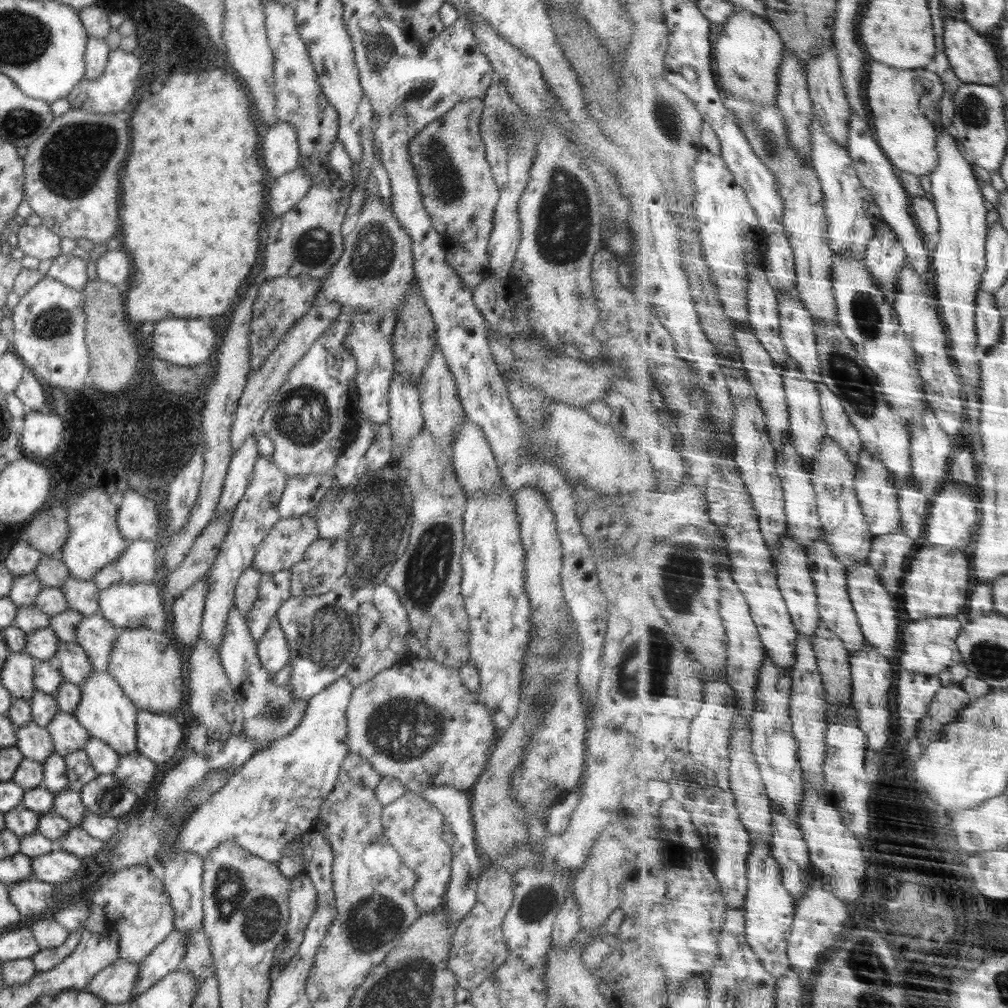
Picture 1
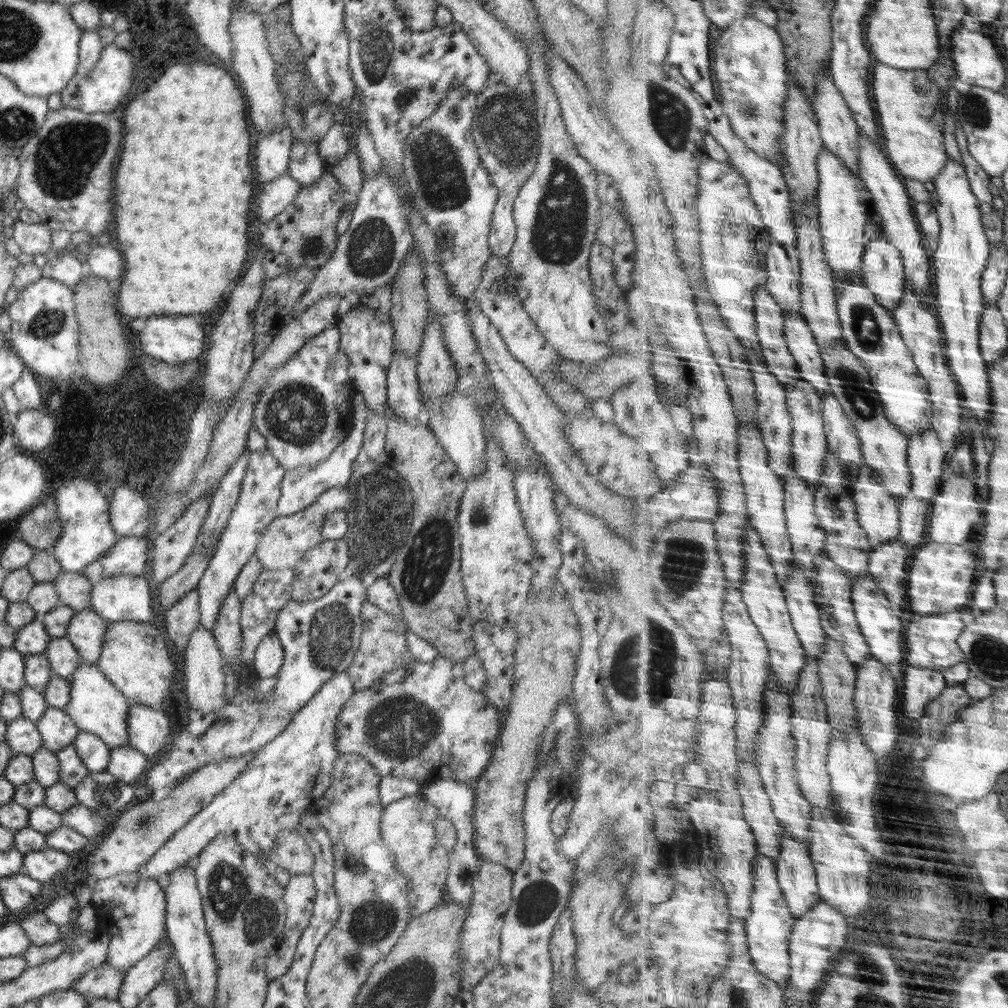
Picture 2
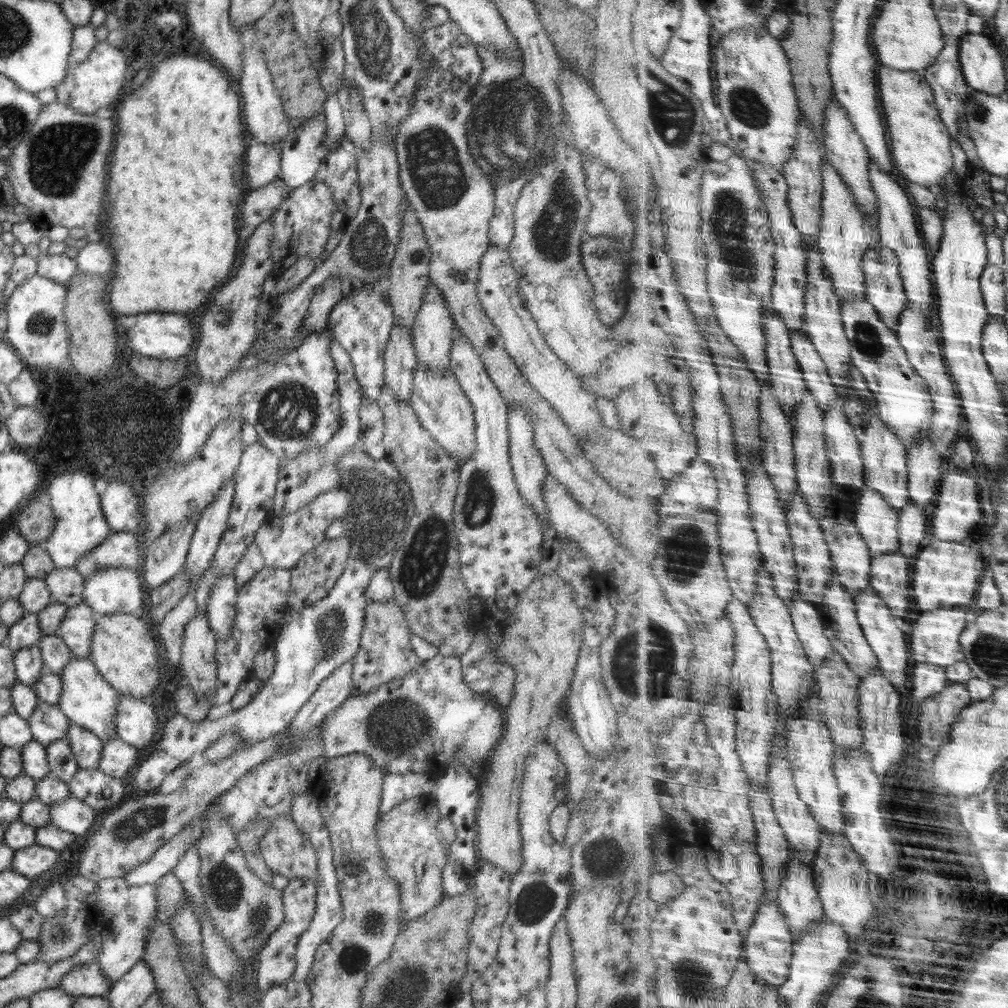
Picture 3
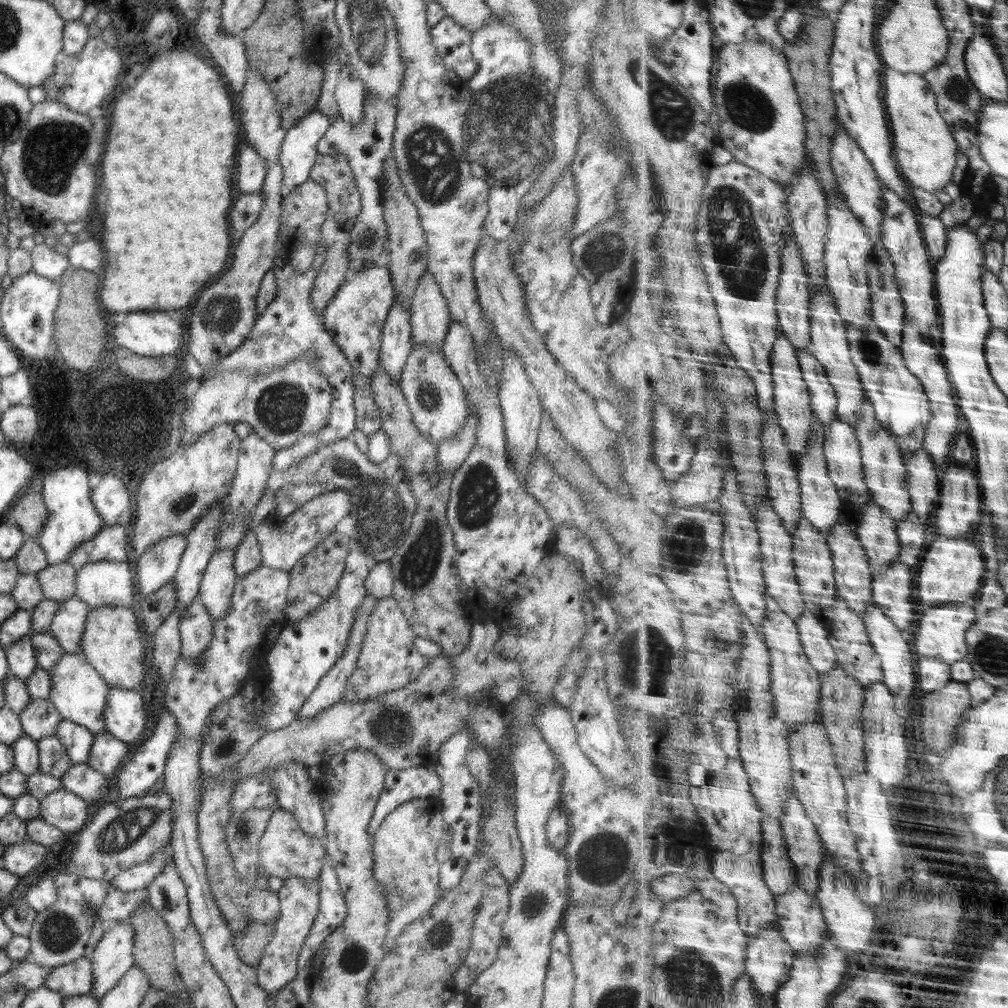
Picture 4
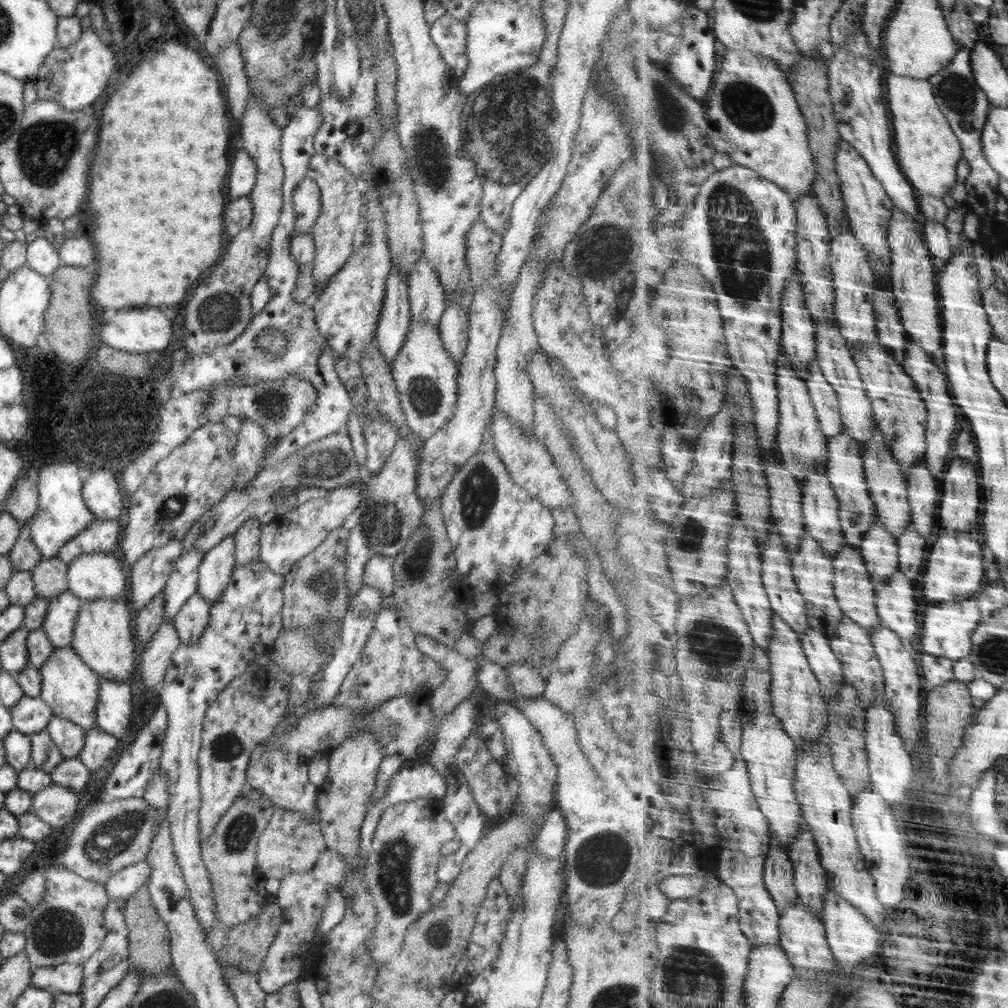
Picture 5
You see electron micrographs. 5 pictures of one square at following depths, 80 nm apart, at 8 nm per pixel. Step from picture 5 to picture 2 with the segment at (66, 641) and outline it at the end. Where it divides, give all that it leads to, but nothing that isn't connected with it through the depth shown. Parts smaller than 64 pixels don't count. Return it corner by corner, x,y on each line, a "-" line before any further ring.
93,610
76,611
74,618
70,620
65,637
74,645
84,662
98,666
101,644
108,624

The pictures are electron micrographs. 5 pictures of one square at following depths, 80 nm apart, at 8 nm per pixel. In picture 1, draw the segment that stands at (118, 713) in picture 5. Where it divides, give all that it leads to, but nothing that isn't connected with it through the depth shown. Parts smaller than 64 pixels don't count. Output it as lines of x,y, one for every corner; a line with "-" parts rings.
139,709
137,712
137,752
166,770
178,758
178,750
184,748
182,726
174,717

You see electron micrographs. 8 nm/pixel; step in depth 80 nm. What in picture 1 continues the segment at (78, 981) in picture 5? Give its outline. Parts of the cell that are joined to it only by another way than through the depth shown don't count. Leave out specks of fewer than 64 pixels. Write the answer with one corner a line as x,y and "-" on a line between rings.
116,959
112,964
94,975
87,984
87,990
110,1004
132,1000
139,964

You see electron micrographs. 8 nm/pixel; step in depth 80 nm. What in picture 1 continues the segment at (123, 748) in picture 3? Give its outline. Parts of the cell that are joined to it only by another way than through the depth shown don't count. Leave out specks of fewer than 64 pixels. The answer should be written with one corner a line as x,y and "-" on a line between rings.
140,753
119,756
113,774
126,785
138,798
145,798
146,792
154,784
158,775
158,766

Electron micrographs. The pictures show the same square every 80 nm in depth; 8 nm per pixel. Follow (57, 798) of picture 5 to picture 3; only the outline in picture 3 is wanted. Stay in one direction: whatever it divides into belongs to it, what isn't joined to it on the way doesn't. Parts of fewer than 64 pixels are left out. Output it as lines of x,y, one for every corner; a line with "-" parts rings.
71,794
49,805
49,811
52,825
78,836
88,834
96,818
93,808

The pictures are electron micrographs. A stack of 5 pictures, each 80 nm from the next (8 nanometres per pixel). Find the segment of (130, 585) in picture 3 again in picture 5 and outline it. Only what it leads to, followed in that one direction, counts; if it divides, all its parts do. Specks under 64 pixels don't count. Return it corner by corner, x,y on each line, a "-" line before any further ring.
84,554
68,565
68,591
80,600
126,601
129,583
120,556

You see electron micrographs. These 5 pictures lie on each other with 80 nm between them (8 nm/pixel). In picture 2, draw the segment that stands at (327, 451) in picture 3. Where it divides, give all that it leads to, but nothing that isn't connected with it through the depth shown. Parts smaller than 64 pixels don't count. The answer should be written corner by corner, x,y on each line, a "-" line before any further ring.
354,386
353,421
348,436
336,445
336,448
327,456
326,460
320,461
316,466
301,466
285,470
283,479
280,481
281,495
277,502
277,514
290,516
303,511
310,506
324,491
334,487
347,487
351,479
352,465
356,461
358,452
363,448
364,429
366,428
368,407
362,398
359,398
358,390

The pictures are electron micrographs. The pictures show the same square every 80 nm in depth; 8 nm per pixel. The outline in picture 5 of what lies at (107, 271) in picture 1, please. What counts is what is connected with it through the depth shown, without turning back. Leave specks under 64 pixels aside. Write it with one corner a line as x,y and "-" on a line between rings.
83,232
67,234
57,251
64,264
94,270
95,248

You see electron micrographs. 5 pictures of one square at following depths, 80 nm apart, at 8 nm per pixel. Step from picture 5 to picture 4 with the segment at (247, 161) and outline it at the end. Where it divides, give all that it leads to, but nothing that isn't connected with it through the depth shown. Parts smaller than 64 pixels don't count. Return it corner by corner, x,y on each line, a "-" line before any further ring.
240,144
238,180
235,182
236,195
261,191
266,173
267,164
265,164
265,160
251,146

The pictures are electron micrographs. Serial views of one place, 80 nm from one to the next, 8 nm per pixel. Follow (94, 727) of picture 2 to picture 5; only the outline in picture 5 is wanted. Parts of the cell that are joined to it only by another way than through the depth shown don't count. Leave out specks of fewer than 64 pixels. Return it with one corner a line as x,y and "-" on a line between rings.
70,647
55,648
51,657
39,668
42,691
39,697
57,714
80,725
84,730
96,724
96,703
99,702
100,676
96,675

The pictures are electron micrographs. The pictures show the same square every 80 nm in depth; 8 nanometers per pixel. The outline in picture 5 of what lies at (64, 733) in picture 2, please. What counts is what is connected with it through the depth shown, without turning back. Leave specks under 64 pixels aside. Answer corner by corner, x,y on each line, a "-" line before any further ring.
24,695
10,710
14,732
34,734
45,730
53,710
38,697

